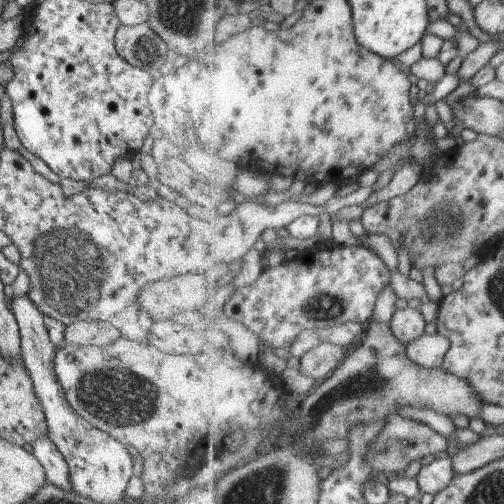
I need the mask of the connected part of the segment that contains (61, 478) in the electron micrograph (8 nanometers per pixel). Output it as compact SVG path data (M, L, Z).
M48 435L39 436L35 442L31 442L32 456L43 468L46 483L53 484L65 492L71 492L69 478L67 478L67 464L57 448L49 441Z

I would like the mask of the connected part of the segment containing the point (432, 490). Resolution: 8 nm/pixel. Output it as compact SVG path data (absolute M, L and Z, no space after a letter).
M451 455L438 456L436 459L420 468L415 477L421 494L433 496L444 490L445 485L451 481L453 462Z

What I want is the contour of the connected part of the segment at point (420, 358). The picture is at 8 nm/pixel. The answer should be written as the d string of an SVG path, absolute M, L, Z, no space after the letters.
M437 332L425 334L407 345L407 354L417 365L423 368L437 370L443 368L446 357L449 355L451 342Z

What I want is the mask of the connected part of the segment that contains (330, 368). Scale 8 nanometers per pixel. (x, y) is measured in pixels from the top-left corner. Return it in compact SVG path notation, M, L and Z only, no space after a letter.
M322 343L298 359L297 371L313 380L326 380L340 366L345 350L340 345Z

